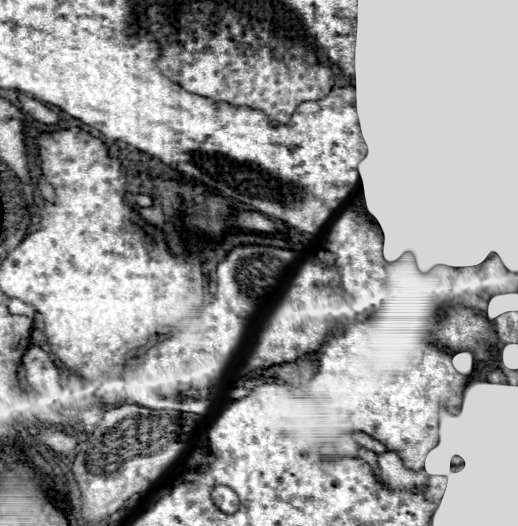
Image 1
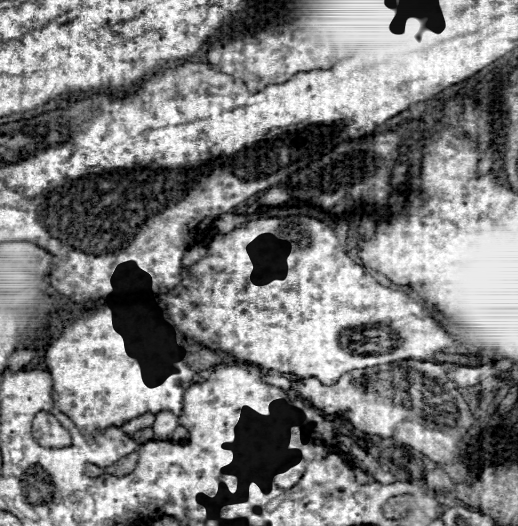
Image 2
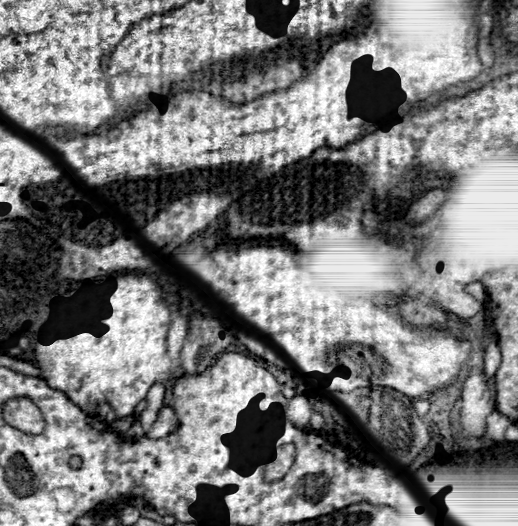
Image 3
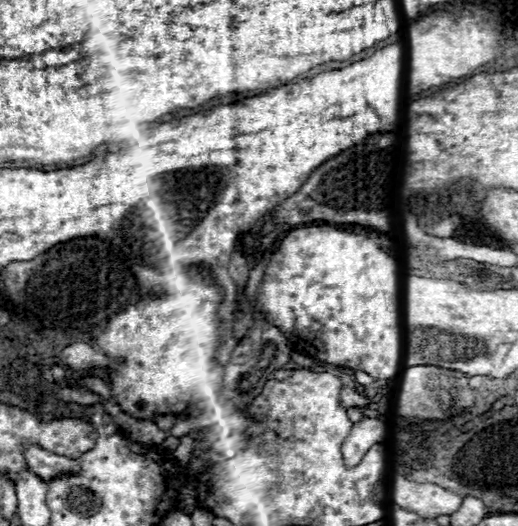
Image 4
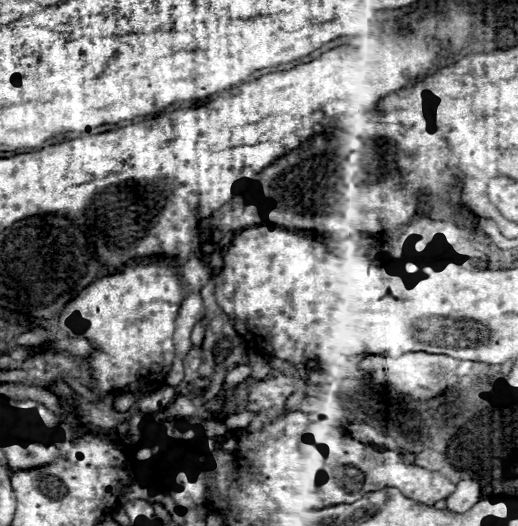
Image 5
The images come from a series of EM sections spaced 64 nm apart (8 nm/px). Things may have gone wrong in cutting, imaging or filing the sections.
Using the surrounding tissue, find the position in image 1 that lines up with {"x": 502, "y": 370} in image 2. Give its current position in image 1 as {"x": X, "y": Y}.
{"x": 36, "y": 415}

